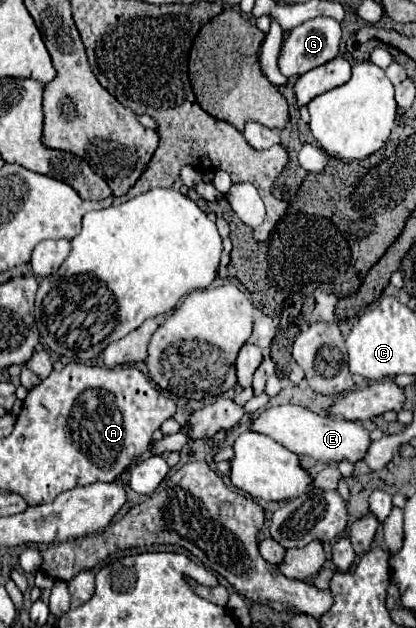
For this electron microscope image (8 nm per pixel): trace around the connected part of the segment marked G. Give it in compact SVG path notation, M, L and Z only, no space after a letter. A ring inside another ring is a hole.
M315 17L311 21L305 21L303 25L295 27L287 35L281 55L279 55L279 69L285 77L299 77L299 75L335 59L339 53L339 43L341 43L341 25L335 19Z

